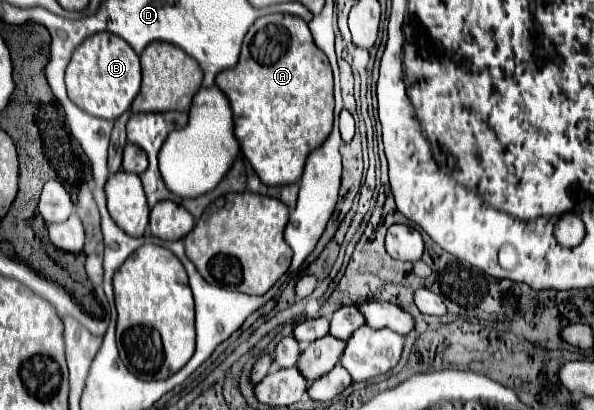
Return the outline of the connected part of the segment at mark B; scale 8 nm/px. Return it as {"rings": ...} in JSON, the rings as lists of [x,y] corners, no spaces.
{"rings":[[[100,32],[86,38],[72,54],[72,60],[66,68],[66,88],[70,100],[84,112],[116,120],[126,112],[140,90],[142,74],[140,60],[136,52],[120,36],[112,32]]]}

